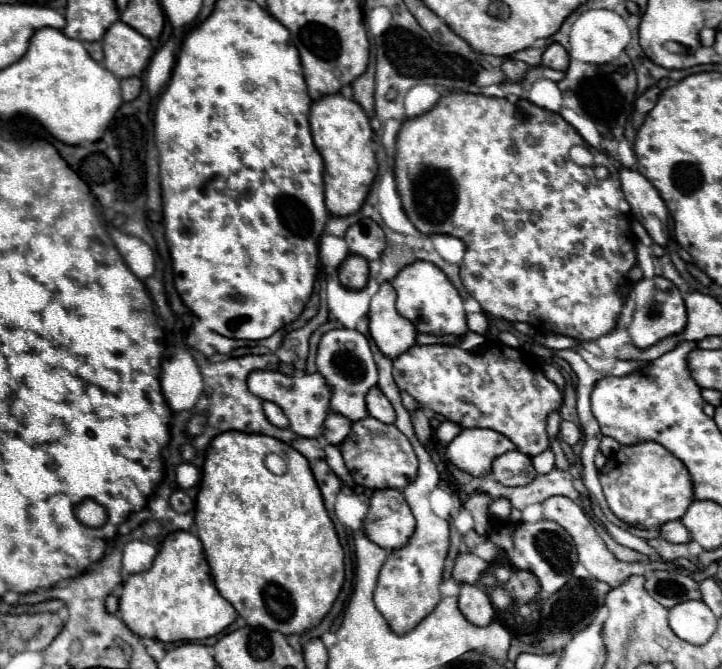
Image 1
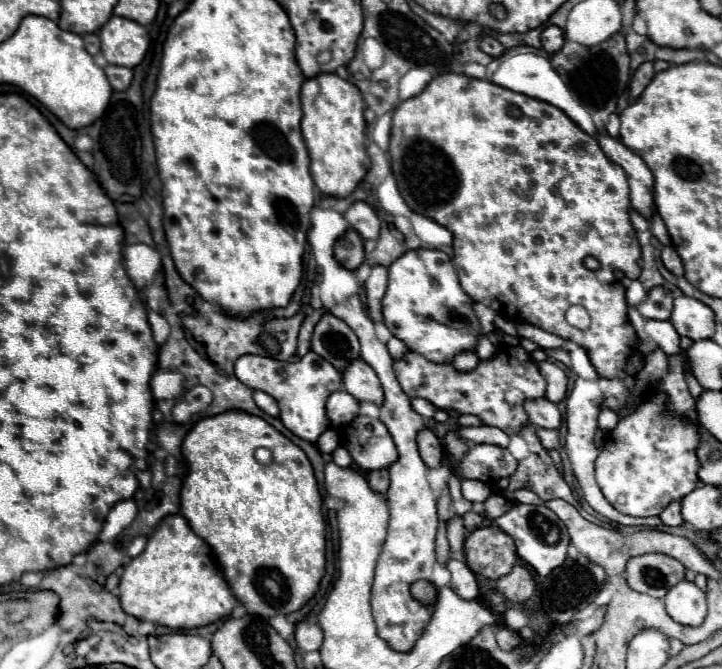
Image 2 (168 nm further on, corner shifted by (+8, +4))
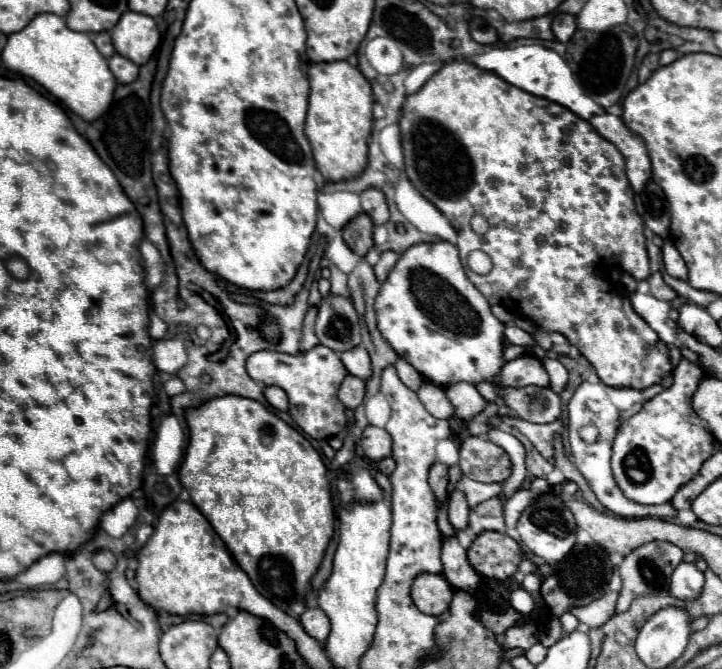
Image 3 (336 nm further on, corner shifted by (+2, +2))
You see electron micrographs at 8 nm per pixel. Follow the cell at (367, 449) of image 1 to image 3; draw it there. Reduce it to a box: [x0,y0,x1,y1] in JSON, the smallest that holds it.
[361,426,391,462]

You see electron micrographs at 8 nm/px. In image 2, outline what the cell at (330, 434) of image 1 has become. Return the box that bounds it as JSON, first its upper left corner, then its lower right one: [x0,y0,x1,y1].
[327,392,359,426]

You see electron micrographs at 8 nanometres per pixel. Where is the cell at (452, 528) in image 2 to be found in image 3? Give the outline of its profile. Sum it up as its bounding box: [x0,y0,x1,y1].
[449,490,469,530]

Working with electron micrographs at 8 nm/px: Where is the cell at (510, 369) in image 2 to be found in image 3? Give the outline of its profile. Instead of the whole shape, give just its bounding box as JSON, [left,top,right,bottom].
[499,354,549,386]

